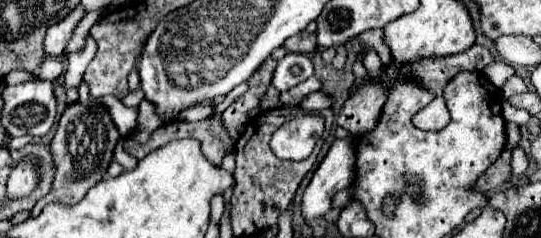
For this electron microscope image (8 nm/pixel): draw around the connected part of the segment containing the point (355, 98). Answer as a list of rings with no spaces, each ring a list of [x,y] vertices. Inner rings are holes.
[[[375,79],[367,85],[363,83],[361,87],[355,87],[337,117],[337,125],[357,137],[373,131],[379,121],[385,99],[387,93],[379,81],[375,83]]]

